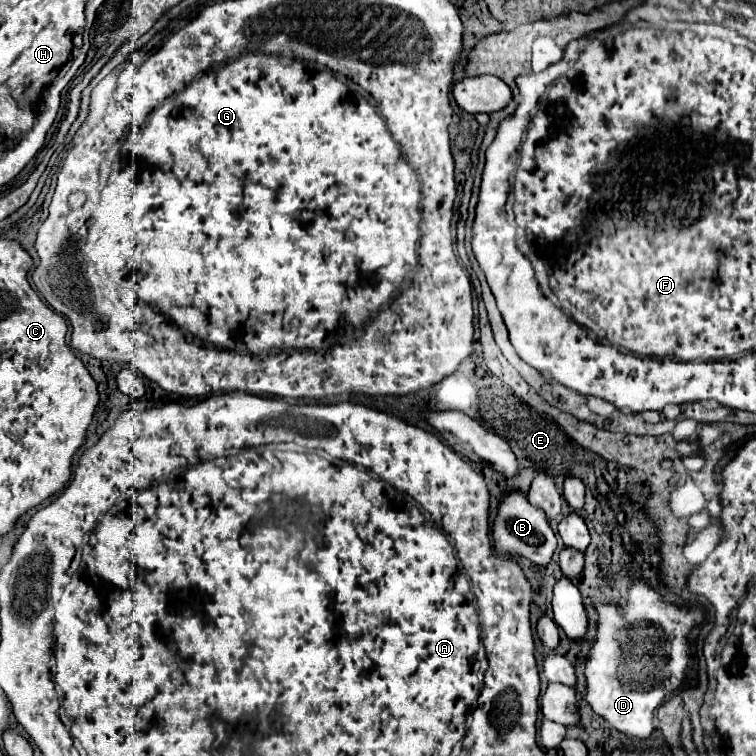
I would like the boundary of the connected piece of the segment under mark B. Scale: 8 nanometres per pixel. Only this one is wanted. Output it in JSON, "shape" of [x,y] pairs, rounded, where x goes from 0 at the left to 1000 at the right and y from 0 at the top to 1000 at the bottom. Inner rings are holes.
{"shape":[[[685,648],[675,651],[667,659],[667,664],[659,669],[659,683],[651,698],[651,712],[653,712],[653,722],[659,730],[677,730],[685,735],[696,735],[712,749],[722,749],[730,741],[730,733],[735,728],[735,709],[722,688],[722,680],[701,669],[698,661]]]}

